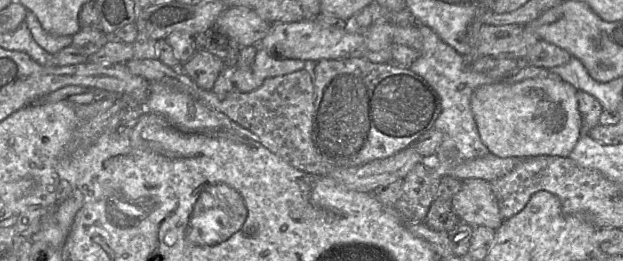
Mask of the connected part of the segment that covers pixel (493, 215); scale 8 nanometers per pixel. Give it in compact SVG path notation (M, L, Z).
M484 179L463 180L460 190L451 199L451 205L460 220L474 228L485 226L496 230L503 221L491 182Z

